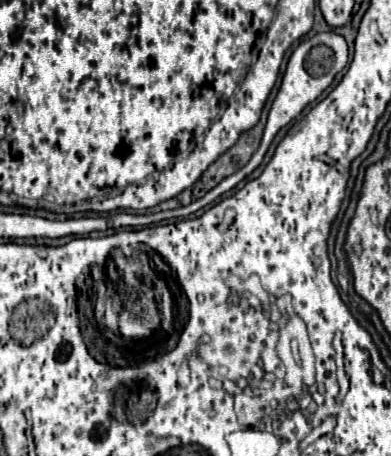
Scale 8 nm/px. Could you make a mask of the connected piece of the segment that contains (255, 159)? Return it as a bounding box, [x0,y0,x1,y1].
[110,31,348,229]

